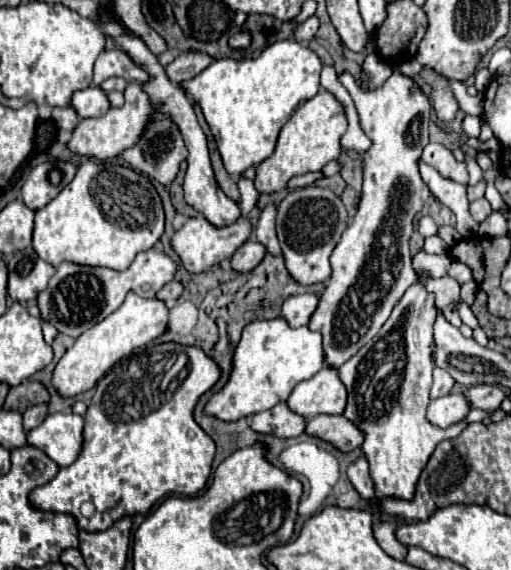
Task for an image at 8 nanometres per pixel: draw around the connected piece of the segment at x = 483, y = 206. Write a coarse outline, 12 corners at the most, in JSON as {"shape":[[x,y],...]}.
{"shape":[[472,201],[470,215],[482,223],[492,213],[490,203]]}

